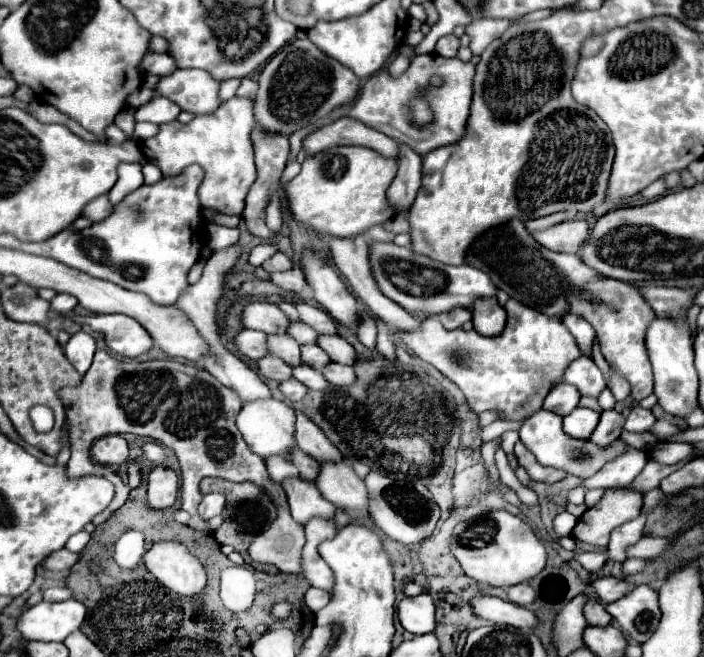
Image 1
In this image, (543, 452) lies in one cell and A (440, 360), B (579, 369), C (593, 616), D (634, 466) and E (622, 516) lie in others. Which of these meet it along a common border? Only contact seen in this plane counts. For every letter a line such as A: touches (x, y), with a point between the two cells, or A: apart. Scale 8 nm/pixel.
A: touches (532, 413)
B: apart
C: apart
D: touches (607, 462)
E: apart

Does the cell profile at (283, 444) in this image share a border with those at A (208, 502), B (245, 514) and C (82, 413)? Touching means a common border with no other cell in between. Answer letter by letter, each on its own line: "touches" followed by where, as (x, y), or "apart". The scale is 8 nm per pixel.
A: apart
B: apart
C: touches (243, 436)

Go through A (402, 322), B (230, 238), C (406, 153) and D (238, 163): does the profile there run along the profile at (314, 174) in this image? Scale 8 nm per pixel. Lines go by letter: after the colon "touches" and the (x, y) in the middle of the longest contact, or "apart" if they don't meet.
A: touches (345, 237)
B: apart
C: touches (389, 186)
D: apart

